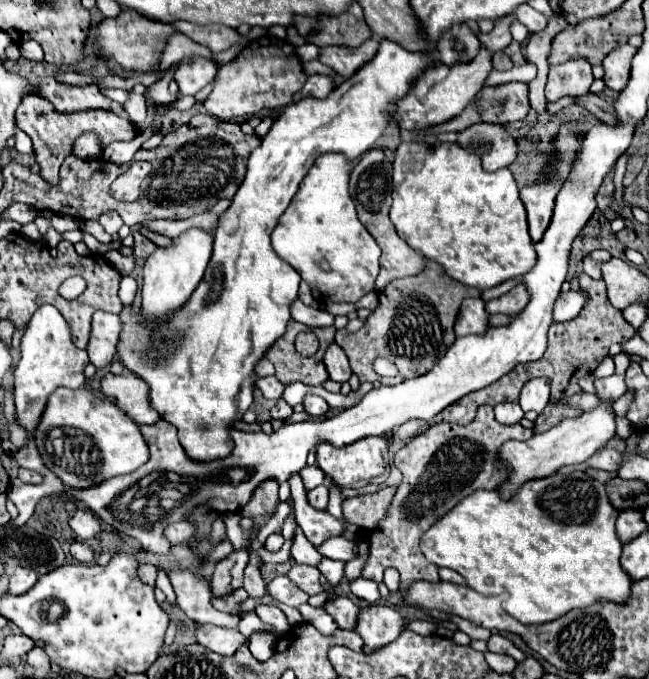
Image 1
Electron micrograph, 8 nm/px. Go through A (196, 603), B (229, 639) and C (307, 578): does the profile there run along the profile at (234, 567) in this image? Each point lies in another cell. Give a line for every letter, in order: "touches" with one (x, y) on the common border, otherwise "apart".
A: touches (211, 588)
B: apart
C: apart

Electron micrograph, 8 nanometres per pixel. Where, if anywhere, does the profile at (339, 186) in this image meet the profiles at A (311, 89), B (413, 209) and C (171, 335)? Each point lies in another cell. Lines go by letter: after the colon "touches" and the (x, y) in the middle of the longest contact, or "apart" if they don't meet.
A: apart
B: apart
C: touches (291, 201)

